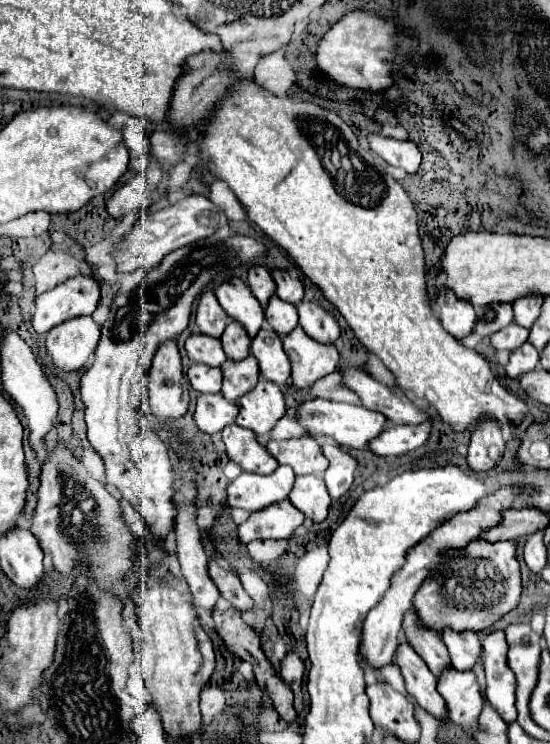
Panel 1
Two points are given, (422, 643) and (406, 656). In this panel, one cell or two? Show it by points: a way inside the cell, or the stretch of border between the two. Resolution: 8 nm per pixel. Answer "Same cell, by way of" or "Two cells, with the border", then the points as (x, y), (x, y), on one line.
Two cells, with the border (403, 639), (409, 642), (413, 650), (421, 656), (427, 663), (429, 670), (437, 677)

